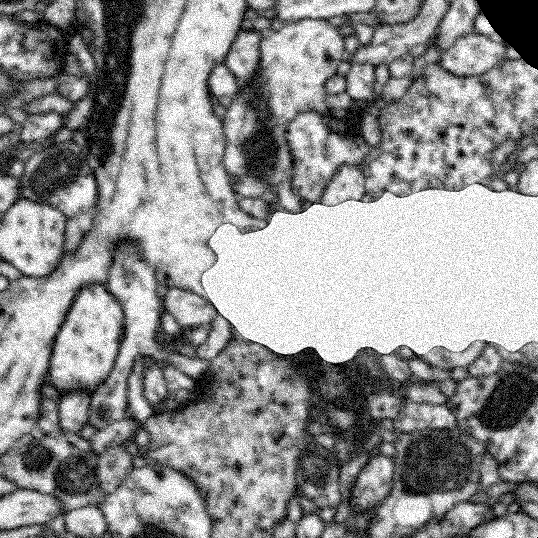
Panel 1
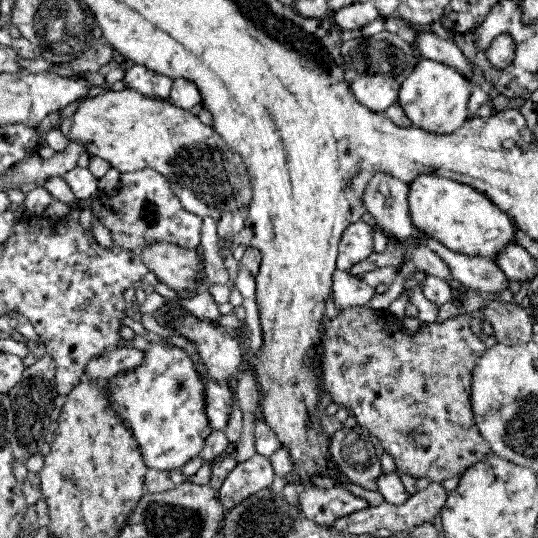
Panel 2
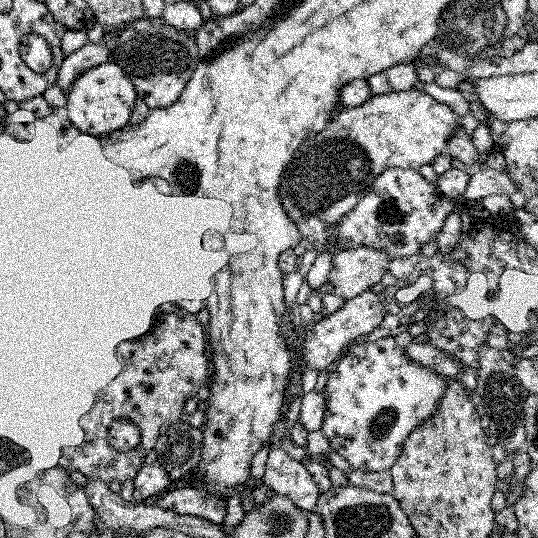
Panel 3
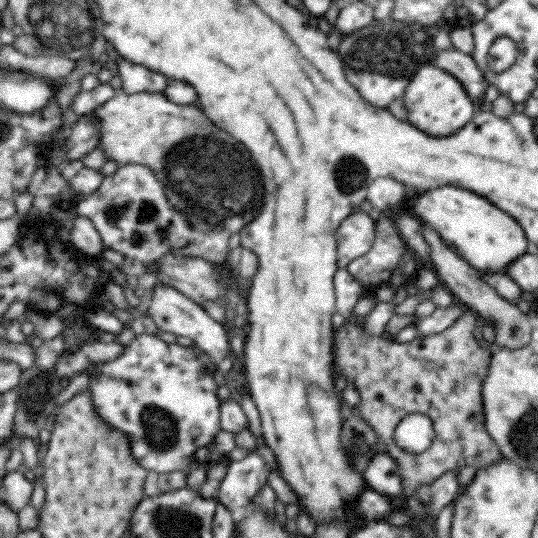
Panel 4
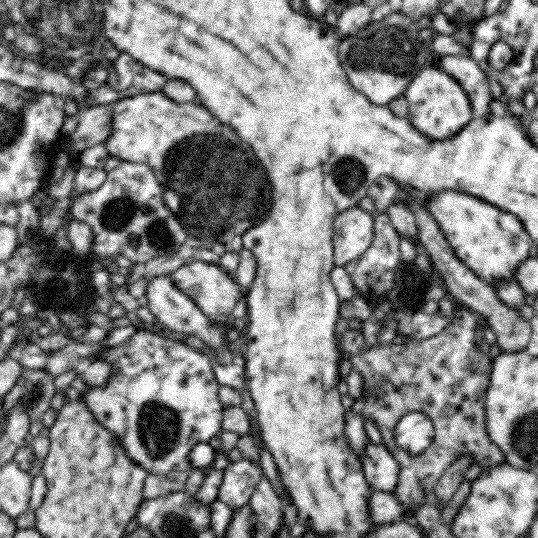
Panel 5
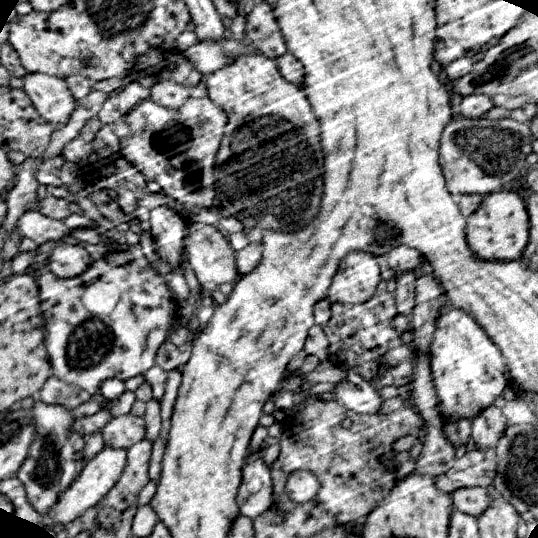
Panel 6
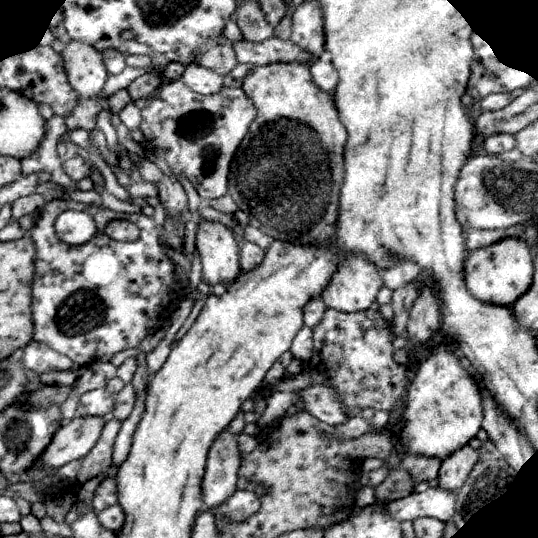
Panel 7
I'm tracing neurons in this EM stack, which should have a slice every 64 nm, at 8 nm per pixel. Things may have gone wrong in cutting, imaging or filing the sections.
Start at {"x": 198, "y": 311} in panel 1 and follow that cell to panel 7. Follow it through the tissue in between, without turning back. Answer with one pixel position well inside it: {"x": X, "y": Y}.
{"x": 357, "y": 282}

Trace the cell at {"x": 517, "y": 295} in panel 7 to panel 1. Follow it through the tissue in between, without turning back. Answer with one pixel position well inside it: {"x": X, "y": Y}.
{"x": 29, "y": 238}

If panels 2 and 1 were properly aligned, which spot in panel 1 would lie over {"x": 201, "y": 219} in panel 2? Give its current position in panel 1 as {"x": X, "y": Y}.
{"x": 289, "y": 187}

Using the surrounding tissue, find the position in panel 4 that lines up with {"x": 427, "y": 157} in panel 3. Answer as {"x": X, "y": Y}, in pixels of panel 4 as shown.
{"x": 110, "y": 157}

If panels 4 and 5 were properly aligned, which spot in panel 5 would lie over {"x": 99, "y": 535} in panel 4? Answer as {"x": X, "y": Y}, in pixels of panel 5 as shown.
{"x": 99, "y": 535}

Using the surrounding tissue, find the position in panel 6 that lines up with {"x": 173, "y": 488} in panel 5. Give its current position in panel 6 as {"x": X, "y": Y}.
{"x": 69, "y": 400}

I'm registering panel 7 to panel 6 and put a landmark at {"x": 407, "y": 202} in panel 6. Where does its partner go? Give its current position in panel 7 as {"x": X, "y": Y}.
{"x": 417, "y": 226}

